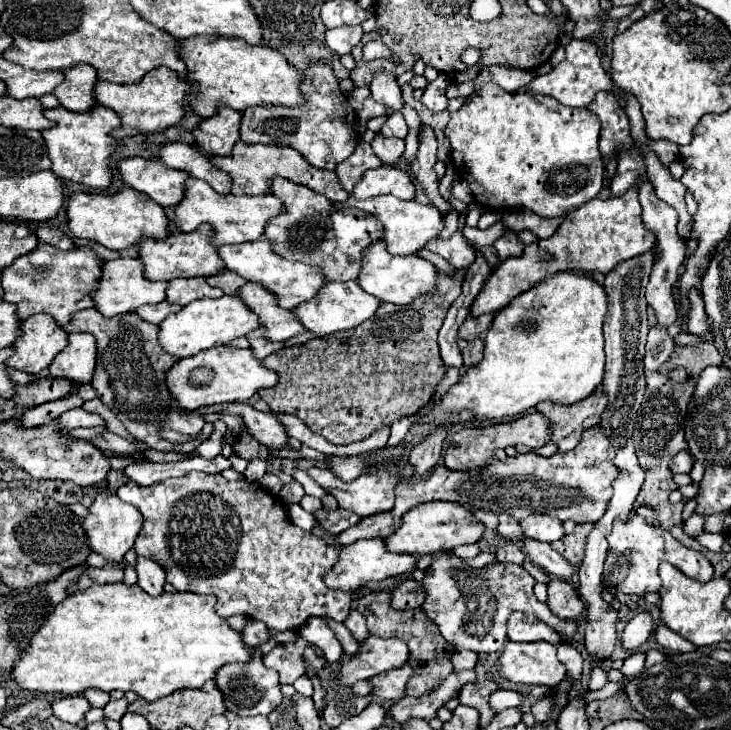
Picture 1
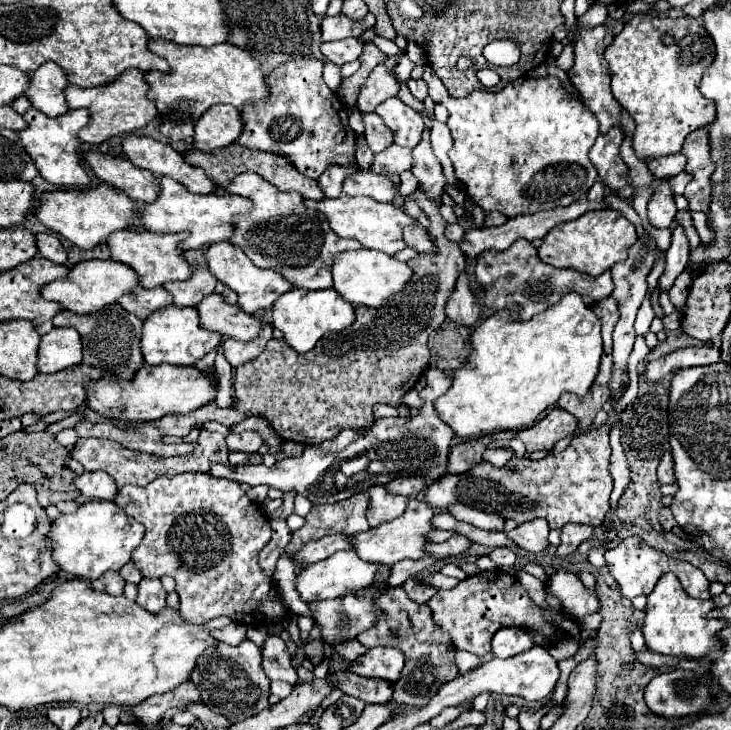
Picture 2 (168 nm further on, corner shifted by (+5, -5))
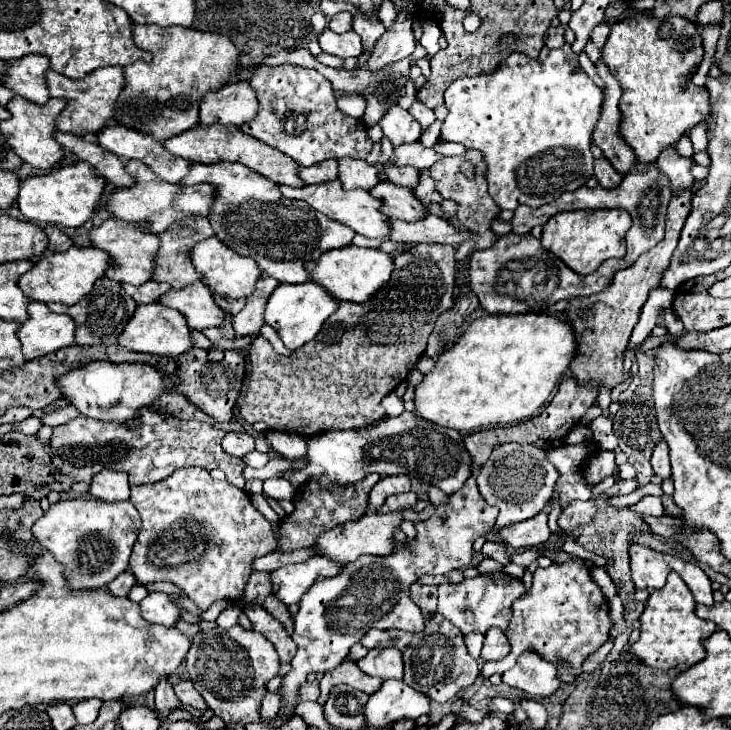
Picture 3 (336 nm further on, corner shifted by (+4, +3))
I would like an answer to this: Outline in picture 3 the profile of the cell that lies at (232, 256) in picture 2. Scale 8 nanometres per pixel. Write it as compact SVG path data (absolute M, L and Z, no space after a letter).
M216 236L198 242L190 252L190 260L192 260L196 272L202 274L202 282L210 288L210 292L220 294L224 298L250 296L254 292L258 276L262 276L262 272L258 270L258 266L254 266L254 262L250 262L250 258L242 258L240 254L234 254L234 250L224 246Z

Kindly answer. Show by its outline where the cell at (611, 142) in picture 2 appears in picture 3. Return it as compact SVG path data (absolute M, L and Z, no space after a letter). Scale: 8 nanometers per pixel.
M592 146L592 154L594 154L594 178L598 180L598 184L602 188L616 188L622 182L622 176L618 176L618 172L606 162L598 146Z

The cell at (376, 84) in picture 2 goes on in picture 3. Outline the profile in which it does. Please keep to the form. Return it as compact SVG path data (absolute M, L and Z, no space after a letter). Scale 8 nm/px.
M400 12L392 26L380 36L374 46L372 56L368 58L370 70L382 70L390 62L398 62L414 52L414 30L412 30L412 16Z

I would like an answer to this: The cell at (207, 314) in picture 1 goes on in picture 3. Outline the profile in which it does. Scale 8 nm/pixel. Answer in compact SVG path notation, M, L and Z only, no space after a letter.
M152 302L146 306L138 304L134 316L128 320L122 334L118 336L118 344L132 352L158 354L158 356L180 356L182 352L186 352L186 348L192 346L192 340L190 340L190 328L186 326L178 310L170 310L168 306Z

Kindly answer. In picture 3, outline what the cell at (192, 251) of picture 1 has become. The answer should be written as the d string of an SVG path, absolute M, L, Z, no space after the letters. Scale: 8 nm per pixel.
M114 218L104 220L102 224L94 226L90 232L90 242L94 248L100 248L110 254L110 268L106 270L106 276L118 282L128 282L134 286L144 284L152 278L154 272L154 250L158 250L158 236L144 230L146 224L126 224L118 222Z

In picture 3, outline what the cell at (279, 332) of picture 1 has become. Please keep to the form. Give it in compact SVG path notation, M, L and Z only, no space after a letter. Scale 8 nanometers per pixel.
M200 280L180 290L170 288L170 292L162 294L158 302L178 310L186 318L188 328L204 330L222 324L222 308L216 306L210 290L206 290L206 284Z

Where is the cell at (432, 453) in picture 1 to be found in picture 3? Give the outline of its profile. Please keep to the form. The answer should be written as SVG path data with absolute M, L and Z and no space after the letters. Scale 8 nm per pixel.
M400 474L400 476L384 476L372 490L370 490L370 500L368 500L368 510L376 512L384 500L392 494L402 494L410 492L410 478Z

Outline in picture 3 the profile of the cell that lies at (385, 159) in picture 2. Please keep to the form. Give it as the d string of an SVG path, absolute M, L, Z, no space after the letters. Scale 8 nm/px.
M414 142L414 144L402 144L394 148L390 162L394 162L396 166L414 166L418 170L426 170L440 158L442 156L434 152L434 148L426 148L420 142Z

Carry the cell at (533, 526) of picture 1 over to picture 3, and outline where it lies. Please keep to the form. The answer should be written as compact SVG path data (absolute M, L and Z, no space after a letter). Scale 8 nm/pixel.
M540 512L540 514L536 514L530 520L504 526L498 534L504 540L504 544L508 544L512 548L542 546L550 538L550 528L548 528L546 520L548 520L546 514Z

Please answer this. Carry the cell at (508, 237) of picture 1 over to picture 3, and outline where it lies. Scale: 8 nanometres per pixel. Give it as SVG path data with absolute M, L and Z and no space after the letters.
M506 234L494 242L494 246L486 250L474 250L466 262L468 284L476 292L480 300L480 308L490 314L524 314L538 312L554 306L560 300L590 296L598 290L606 290L610 286L610 278L614 272L626 268L628 262L624 258L610 258L602 262L602 266L588 274L580 276L570 270L562 260L554 254L548 254L540 240L532 234Z

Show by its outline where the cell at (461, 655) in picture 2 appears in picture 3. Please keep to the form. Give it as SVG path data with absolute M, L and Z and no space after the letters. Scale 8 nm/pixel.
M470 632L470 634L464 636L464 642L466 642L470 654L472 654L474 658L480 658L480 650L482 650L482 642L484 642L484 634L480 634L480 632Z

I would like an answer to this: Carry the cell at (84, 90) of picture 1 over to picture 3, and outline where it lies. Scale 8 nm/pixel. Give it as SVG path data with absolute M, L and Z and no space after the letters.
M26 54L24 58L8 62L6 74L2 74L2 84L10 88L14 94L34 104L42 104L50 98L46 90L46 78L44 78L44 72L48 68L50 66L46 56Z

